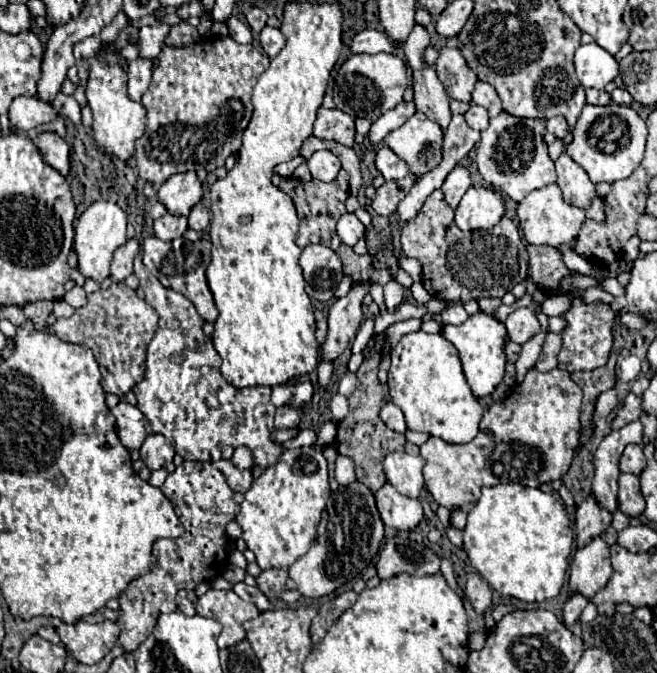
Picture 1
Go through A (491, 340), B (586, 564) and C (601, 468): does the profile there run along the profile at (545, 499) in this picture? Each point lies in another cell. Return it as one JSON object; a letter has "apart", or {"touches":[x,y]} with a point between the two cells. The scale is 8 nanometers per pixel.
{"A":"apart","B":{"touches":[569,564]},"C":"apart"}

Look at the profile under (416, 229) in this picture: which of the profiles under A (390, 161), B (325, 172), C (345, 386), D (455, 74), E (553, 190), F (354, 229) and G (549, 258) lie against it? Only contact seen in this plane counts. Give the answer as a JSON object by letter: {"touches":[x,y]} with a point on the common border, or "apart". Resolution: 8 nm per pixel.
{"A":"apart","B":"apart","C":"apart","D":"apart","E":{"touches":[521,233]},"F":"apart","G":{"touches":[528,259]}}

